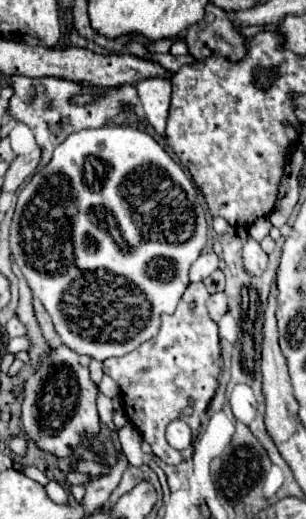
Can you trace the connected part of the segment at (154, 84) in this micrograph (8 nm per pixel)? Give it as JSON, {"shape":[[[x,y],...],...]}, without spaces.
{"shape":[[[146,79],[136,85],[142,111],[148,119],[148,123],[164,135],[166,129],[166,119],[168,119],[168,109],[170,109],[170,81],[168,79]]]}

